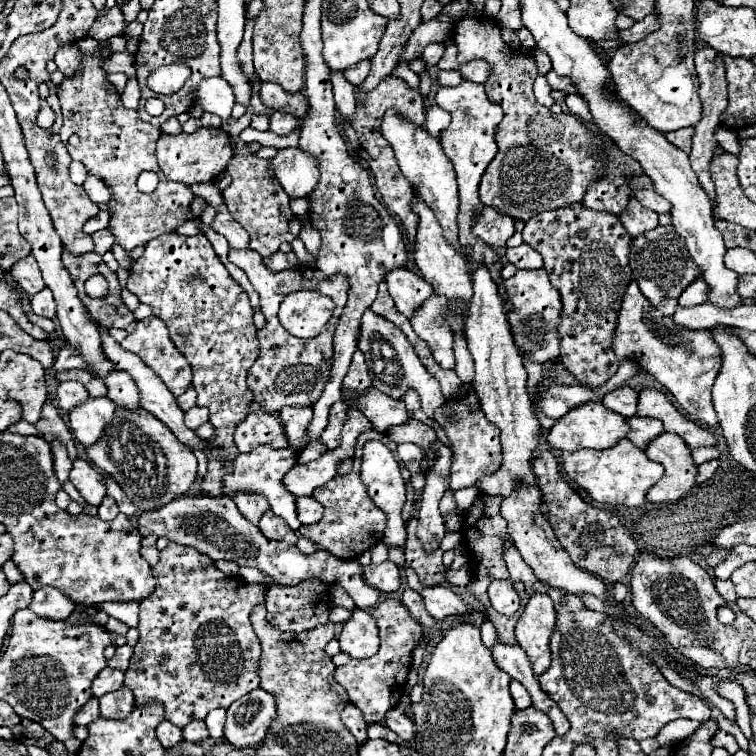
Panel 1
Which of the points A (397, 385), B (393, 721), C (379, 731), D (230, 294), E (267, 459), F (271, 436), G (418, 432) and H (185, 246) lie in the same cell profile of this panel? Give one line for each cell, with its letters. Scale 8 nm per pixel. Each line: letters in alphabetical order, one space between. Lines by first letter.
A
B
C
D H
E
F
G

